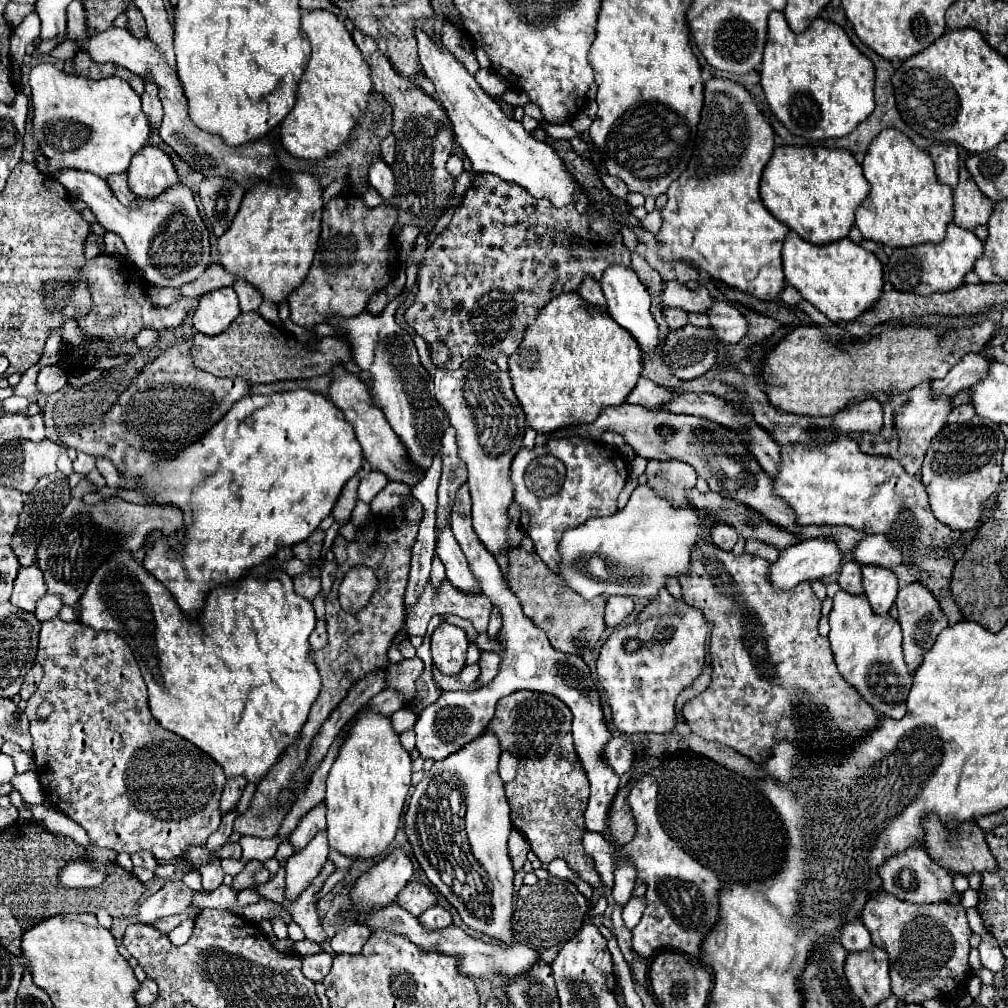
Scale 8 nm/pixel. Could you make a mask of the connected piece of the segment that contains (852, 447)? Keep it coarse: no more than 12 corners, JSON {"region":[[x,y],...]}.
{"region":[[845,435],[781,449],[775,493],[799,525],[883,535],[937,599],[961,533],[923,483]]}

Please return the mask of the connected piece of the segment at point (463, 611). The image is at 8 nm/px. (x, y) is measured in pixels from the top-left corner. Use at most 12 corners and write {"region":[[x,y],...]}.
{"region":[[449,581],[431,585],[407,611],[409,635],[425,637],[433,615],[459,615],[487,631],[491,603]]}

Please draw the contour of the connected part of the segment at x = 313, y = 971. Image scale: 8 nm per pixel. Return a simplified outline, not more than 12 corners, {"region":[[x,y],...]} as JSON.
{"region":[[321,951],[301,957],[303,973],[313,983],[323,981],[333,957]]}

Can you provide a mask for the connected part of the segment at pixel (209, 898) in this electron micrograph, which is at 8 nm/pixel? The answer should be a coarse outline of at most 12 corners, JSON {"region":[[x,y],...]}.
{"region":[[219,885],[213,893],[197,893],[193,905],[199,909],[233,909],[237,893]]}

